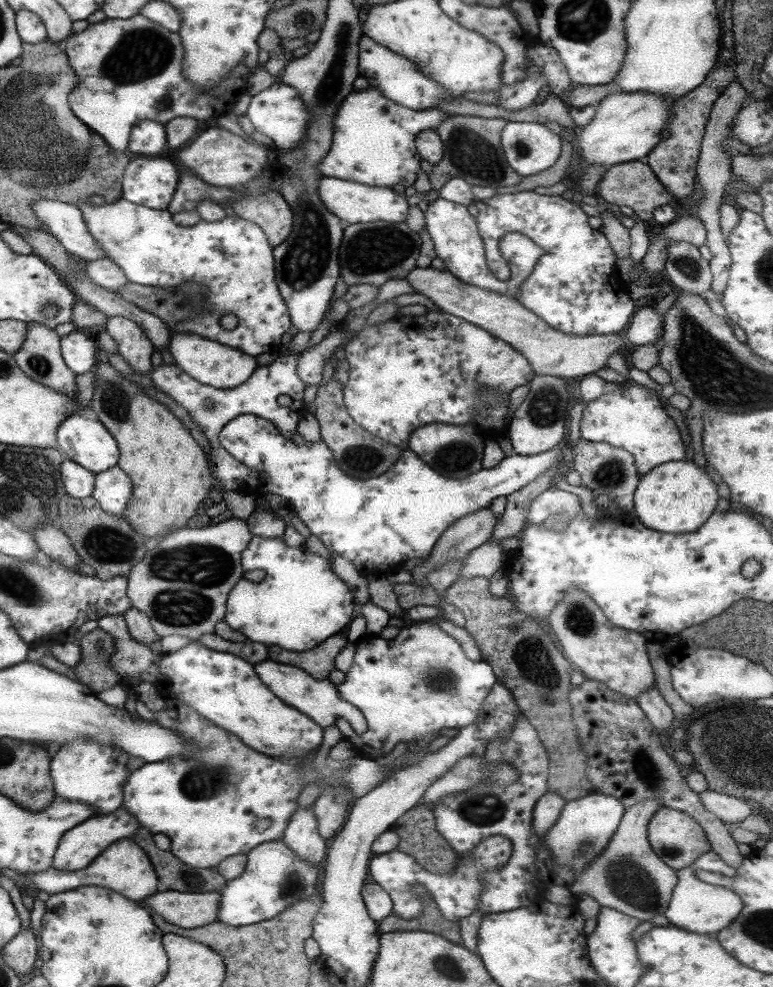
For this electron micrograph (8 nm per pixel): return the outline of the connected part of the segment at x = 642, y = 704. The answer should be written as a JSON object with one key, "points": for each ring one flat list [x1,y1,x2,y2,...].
{"points":[[653,682,651,688,643,690,635,702,639,705,639,708,645,713,651,726,656,729,656,732,663,732,664,729,671,726,673,722,673,713,670,706,665,702,665,698,661,698,659,690,657,690,657,684]]}

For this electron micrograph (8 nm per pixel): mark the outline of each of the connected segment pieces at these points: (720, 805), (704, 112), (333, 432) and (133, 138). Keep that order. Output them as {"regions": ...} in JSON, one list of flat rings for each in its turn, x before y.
{"regions":[[[703,790,698,795,703,809,715,815,723,824,738,824,751,815,751,806,745,801,733,798,726,793]],[[727,58,725,65,715,68,715,70,711,69,699,86,681,95,681,98,675,99,674,104,669,107,671,113,667,117,666,129,669,137,659,140,644,156,642,161,652,170,663,188,675,199,687,196,693,190,700,144,713,102,719,98,723,88,735,80,733,61,731,62,731,59]],[[335,377,331,378,325,385,318,386,318,390,313,402,315,406,312,415,316,418,320,440,323,441,333,458,334,464,343,474,355,480,365,480,365,478,375,478,377,474,383,474,385,470,396,462,401,456,401,449,389,446,387,442,379,440,378,436,373,436,347,414,344,403,342,402,342,386]],[[139,121,128,138,127,150,139,156,162,156,165,146,164,125,155,121]]]}

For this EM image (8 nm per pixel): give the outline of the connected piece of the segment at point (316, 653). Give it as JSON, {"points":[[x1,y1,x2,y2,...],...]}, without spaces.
{"points":[[337,633,329,636,311,650,303,652,287,652,287,650,281,650,279,646,269,646,267,660,279,662,282,665,295,666,299,670,305,671,311,678,327,679,329,672,335,668,335,656,347,643,349,644,349,640,346,636]]}

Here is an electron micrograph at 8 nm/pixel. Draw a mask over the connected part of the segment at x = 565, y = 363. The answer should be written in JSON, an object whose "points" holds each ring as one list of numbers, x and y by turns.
{"points":[[428,266,415,267,406,274,405,279,413,288,412,292,423,294,442,312,461,318,513,347,525,357,535,375,549,374,559,378,585,376,605,367,609,356,618,352,621,346,632,344,639,347,655,344,659,342,662,333,663,315,659,316,654,308,649,306,636,310,626,330,617,335,580,336,558,332,511,296,469,286,465,282,458,281,447,271,433,270]]}

